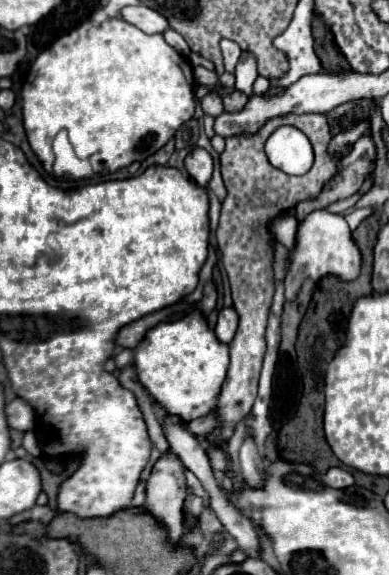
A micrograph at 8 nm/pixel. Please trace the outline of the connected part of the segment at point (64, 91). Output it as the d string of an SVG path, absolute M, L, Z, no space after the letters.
M113 17L113 19L105 19L101 23L97 21L85 21L83 25L75 27L73 31L69 31L67 35L59 37L49 49L41 51L35 59L35 63L31 65L29 73L27 73L27 81L23 83L21 87L21 99L23 99L23 127L25 127L25 135L27 135L27 141L31 145L31 151L35 153L35 157L39 159L39 163L43 165L43 169L47 173L51 173L51 167L53 167L53 151L51 151L51 143L55 139L55 135L61 131L61 129L67 129L69 133L69 141L73 145L73 149L77 151L77 155L81 159L89 159L93 169L99 173L103 169L107 171L117 171L117 169L123 169L123 167L129 167L131 163L135 161L145 161L147 157L151 157L153 153L157 153L173 135L175 131L193 117L193 111L195 111L195 77L193 77L193 69L191 65L187 63L187 59L183 55L179 55L171 45L167 45L167 41L163 39L163 35L147 35L143 33L141 29L137 29L135 25L123 21L121 17Z

